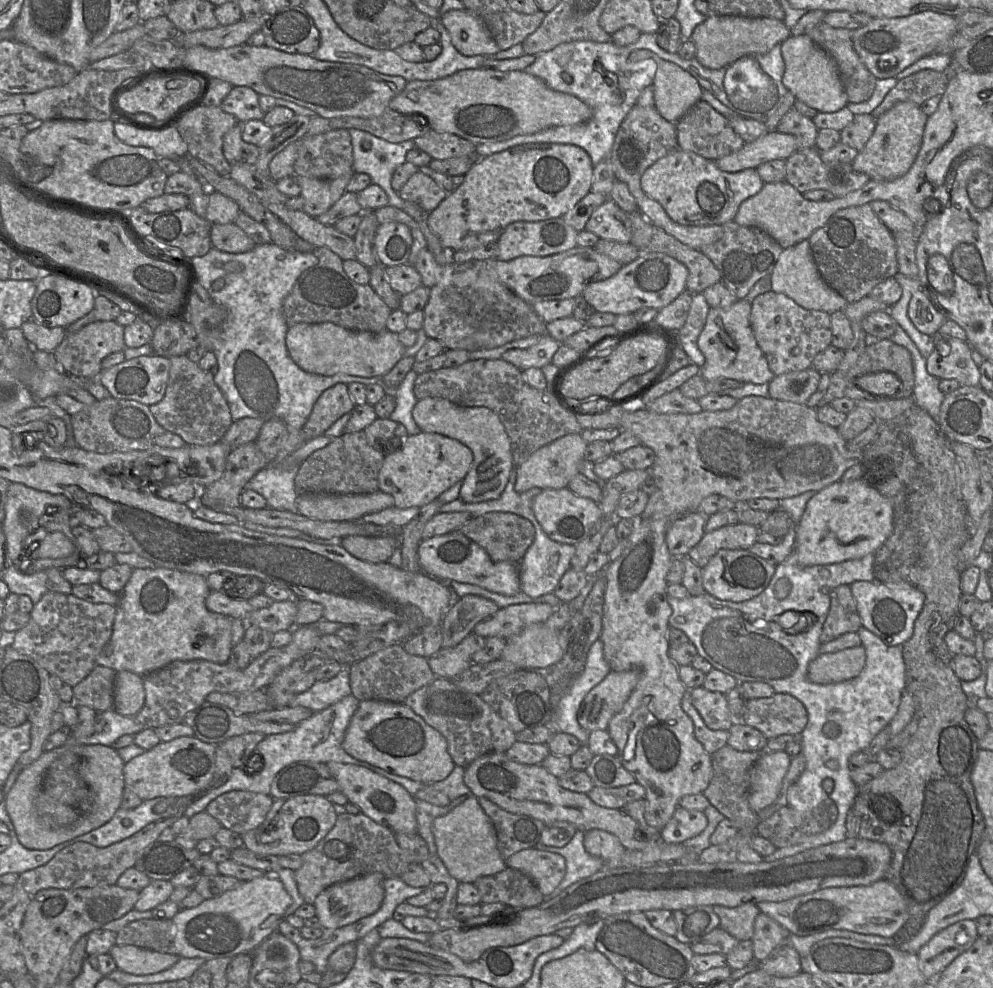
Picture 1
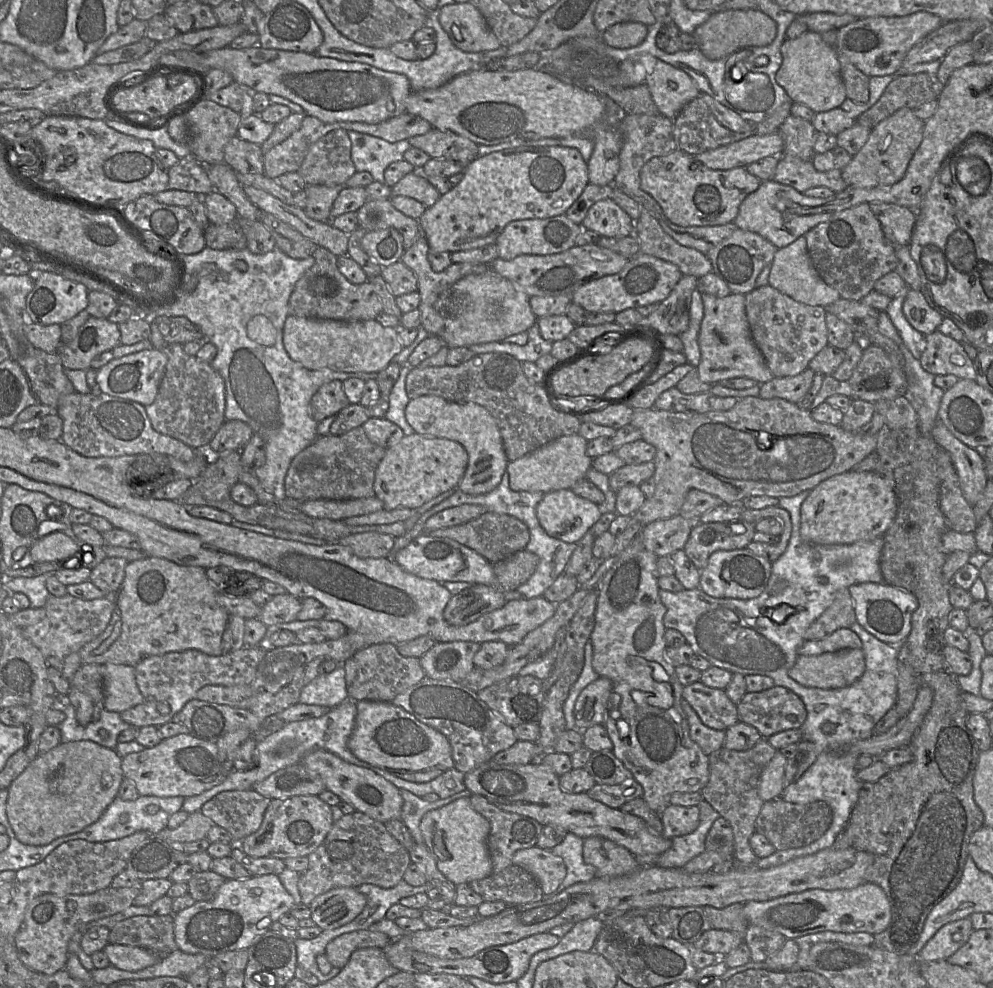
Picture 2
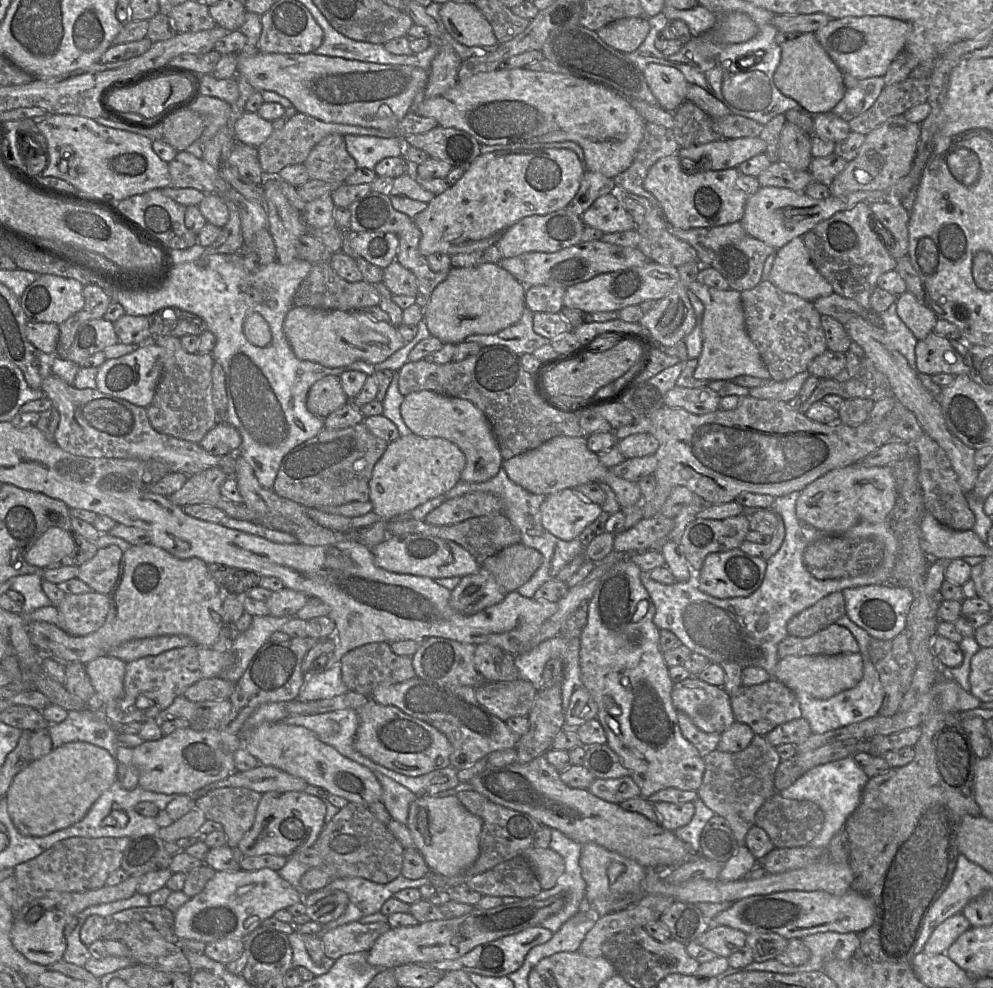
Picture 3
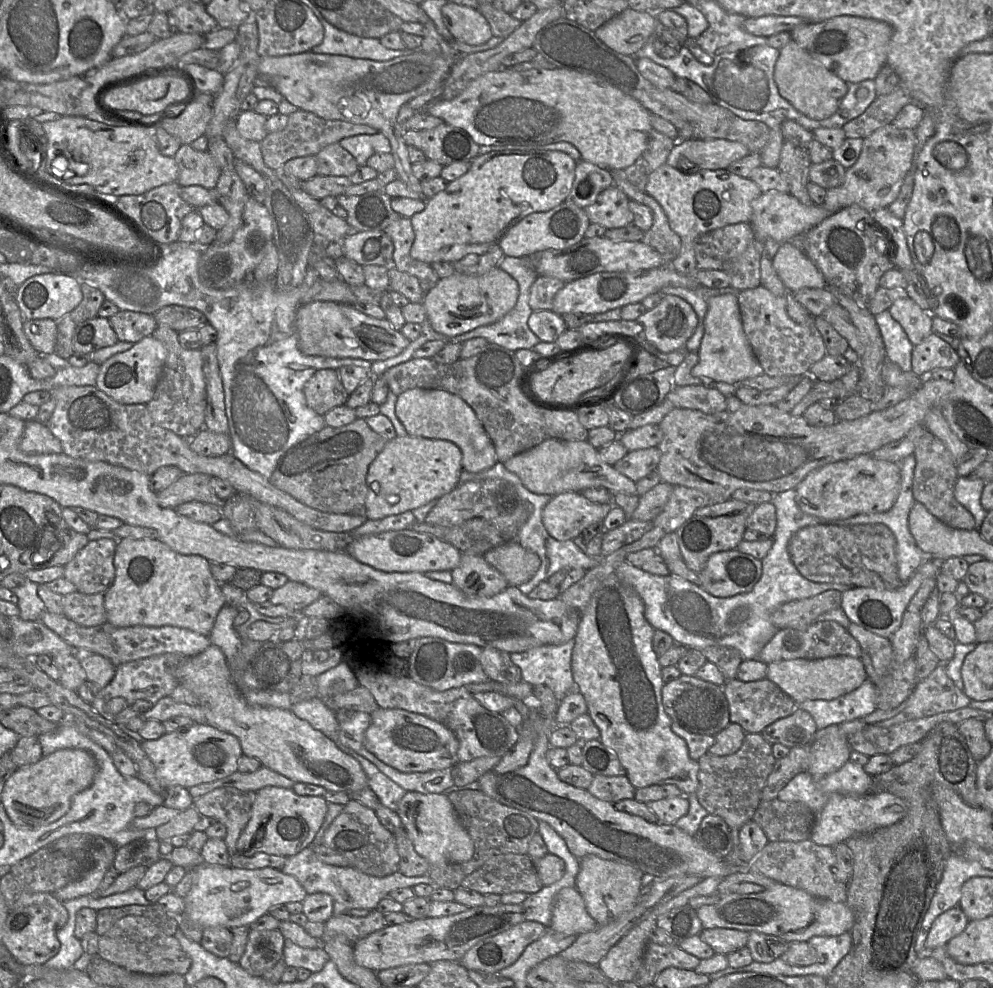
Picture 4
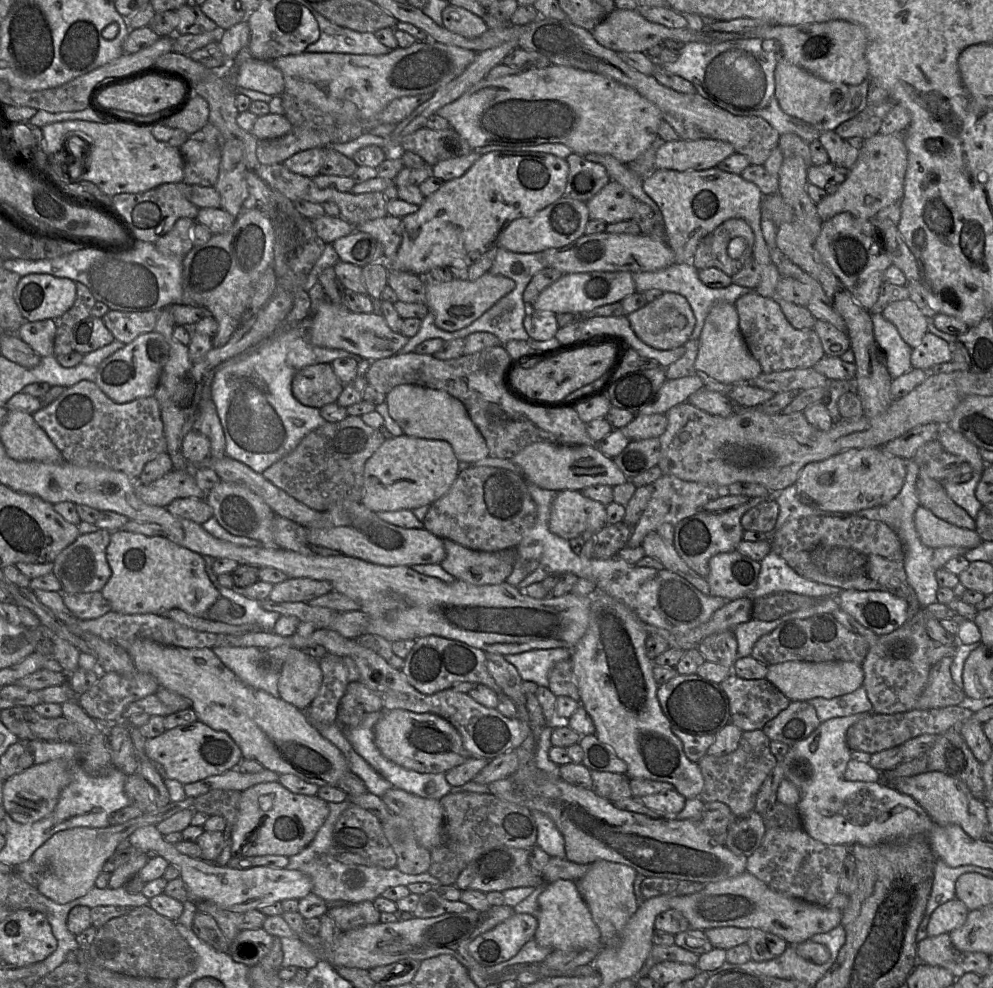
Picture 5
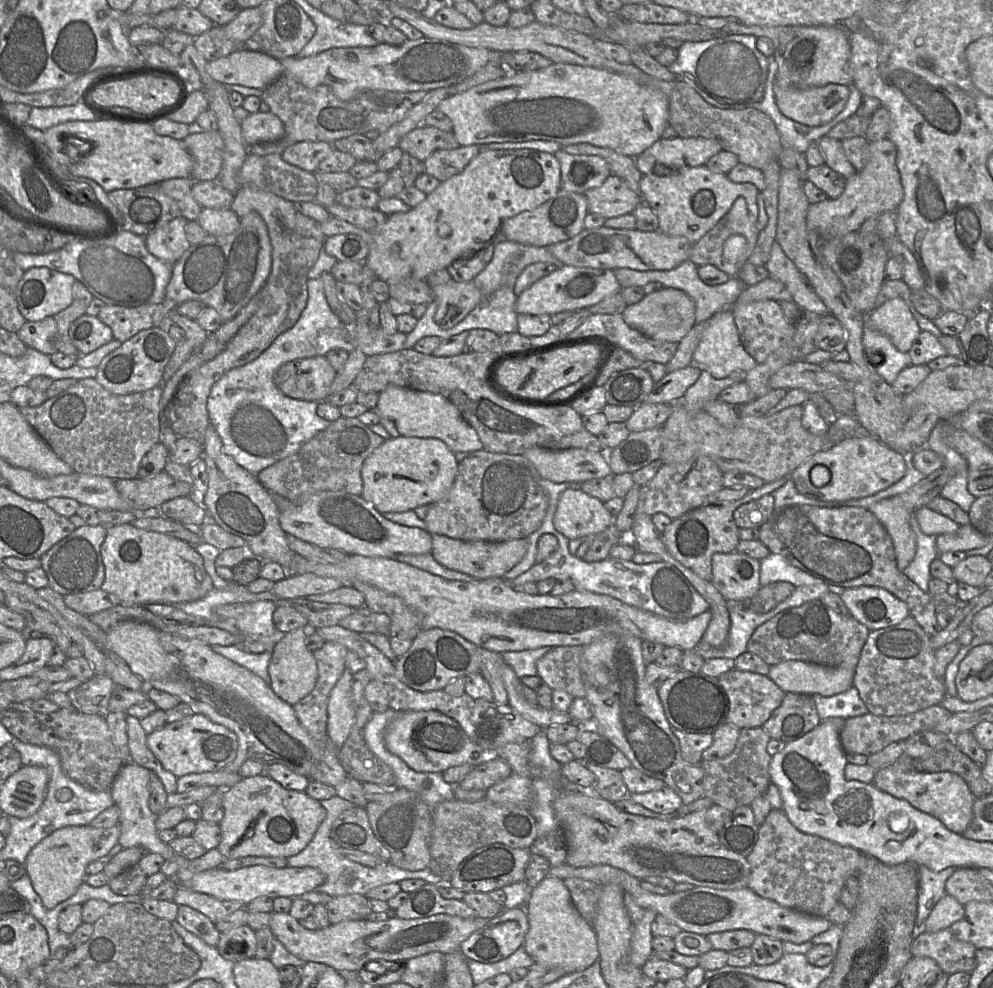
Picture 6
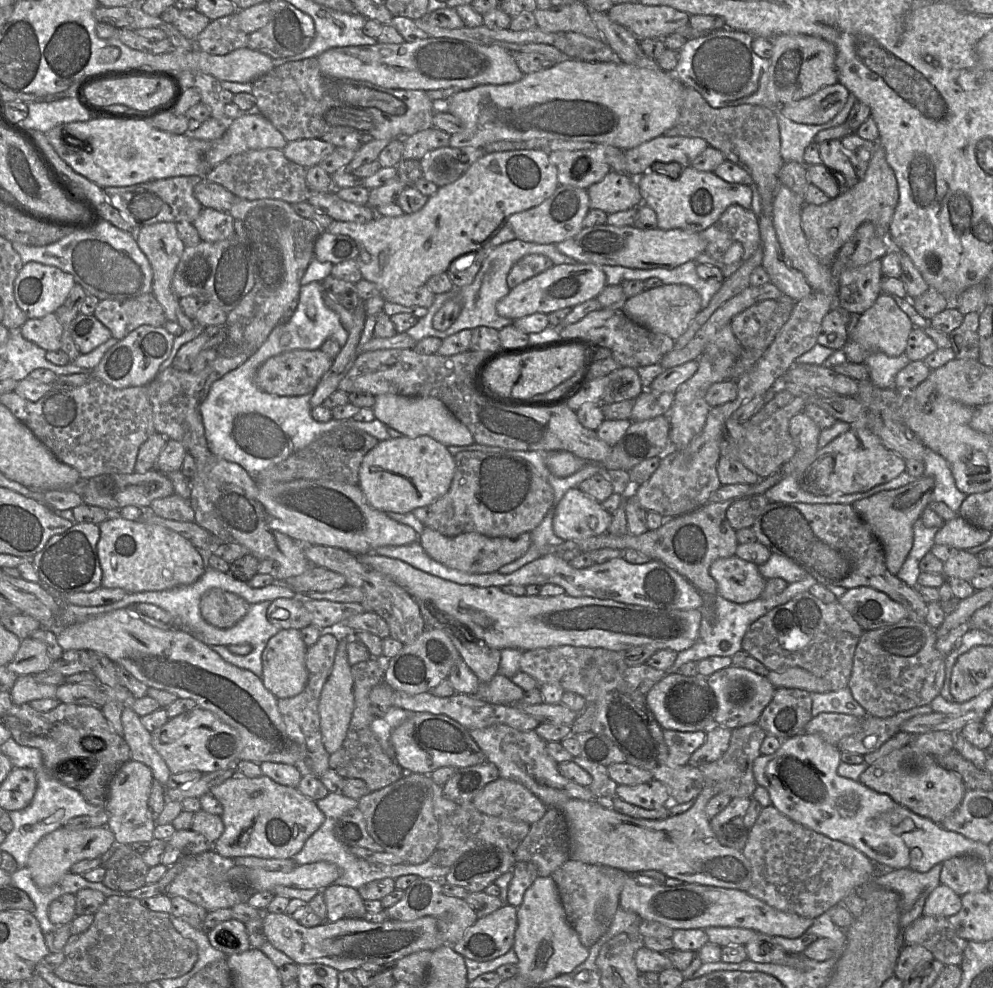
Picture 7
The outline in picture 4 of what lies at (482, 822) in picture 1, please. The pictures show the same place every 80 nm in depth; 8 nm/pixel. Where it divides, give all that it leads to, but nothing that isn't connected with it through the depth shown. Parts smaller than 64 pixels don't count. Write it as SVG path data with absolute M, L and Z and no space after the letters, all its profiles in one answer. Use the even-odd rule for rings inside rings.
M407 791L398 802L396 813L401 818L414 849L430 865L469 861L474 855L474 842L459 820L447 794Z

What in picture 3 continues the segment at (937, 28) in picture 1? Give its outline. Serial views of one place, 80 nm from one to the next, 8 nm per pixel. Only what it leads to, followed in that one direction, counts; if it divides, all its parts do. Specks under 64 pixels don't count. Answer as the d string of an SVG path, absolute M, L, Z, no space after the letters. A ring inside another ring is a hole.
M848 16L831 20L814 32L816 39L843 73L863 80L883 77L890 64L904 50L911 31L908 22L886 16Z

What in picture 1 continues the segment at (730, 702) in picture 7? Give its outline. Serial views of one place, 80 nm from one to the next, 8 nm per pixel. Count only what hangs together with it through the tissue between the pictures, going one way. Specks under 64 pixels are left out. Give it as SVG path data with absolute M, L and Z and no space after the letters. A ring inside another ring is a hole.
M775 692L767 698L749 699L740 720L761 731L768 739L781 735L799 737L807 725L808 713L797 698L790 694Z

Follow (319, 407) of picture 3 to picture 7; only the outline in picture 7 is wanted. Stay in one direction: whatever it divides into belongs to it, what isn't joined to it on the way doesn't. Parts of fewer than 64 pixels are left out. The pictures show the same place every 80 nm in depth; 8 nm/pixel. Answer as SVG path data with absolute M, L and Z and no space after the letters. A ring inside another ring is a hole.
M321 349L286 351L265 361L257 370L254 382L261 390L278 396L312 394L333 360Z

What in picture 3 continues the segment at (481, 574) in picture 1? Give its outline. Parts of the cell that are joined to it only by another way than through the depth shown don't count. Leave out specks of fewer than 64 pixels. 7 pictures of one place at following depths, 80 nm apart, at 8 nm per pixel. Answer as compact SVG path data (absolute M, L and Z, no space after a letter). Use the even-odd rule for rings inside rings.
M425 534L389 535L371 552L376 565L389 572L432 579L464 577L475 574L482 567L467 550L455 542Z

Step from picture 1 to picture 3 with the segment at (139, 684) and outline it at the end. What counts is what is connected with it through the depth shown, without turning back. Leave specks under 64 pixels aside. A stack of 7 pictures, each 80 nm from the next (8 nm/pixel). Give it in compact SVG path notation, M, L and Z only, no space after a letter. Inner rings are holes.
M110 656L98 657L85 664L92 686L104 703L122 695L126 664L123 660Z

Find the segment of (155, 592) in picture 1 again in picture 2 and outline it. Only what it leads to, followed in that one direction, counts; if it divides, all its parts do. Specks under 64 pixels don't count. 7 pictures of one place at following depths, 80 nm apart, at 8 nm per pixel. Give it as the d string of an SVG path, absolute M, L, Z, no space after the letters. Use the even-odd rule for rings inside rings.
M146 556L144 559L128 562L126 567L125 567L125 578L124 578L124 581L121 584L120 588L113 595L106 595L106 596L111 597L111 601L114 603L114 610L113 610L113 613L112 613L111 620L109 622L109 625L107 626L107 628L105 629L105 631L102 634L100 634L97 638L95 638L91 642L87 643L81 649L80 656L81 656L81 660L82 660L83 664L89 663L89 664L103 665L103 664L107 664L107 663L112 663L112 664L123 664L123 665L129 665L129 666L135 667L139 662L141 662L143 659L145 659L149 656L159 656L159 655L164 655L164 654L170 653L170 652L182 652L182 651L189 650L189 649L195 649L195 650L201 651L201 652L203 652L207 655L210 655L210 656L220 656L220 655L223 654L223 650L222 650L222 646L221 646L222 637L223 637L224 631L228 627L228 622L229 622L230 615L227 612L227 610L218 603L219 591L209 580L209 578L207 576L207 573L206 573L206 569L204 569L202 567L181 566L181 565L178 565L178 564L176 564L174 562L171 562L171 561L169 561L167 559L164 559L164 558Z

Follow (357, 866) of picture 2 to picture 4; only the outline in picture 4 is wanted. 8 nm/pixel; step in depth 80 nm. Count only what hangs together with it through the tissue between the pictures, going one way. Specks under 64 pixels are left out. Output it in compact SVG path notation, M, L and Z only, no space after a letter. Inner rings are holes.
M349 800L341 813L332 821L325 830L322 844L343 855L350 862L349 867L356 868L361 872L374 877L385 877L399 870L399 853L393 833L381 824L374 810L361 804L357 800Z

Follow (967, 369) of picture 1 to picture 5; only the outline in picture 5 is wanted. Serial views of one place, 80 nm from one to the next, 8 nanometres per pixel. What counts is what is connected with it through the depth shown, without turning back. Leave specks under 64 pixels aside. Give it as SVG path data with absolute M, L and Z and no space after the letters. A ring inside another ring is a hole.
M926 332L920 344L911 352L911 366L916 369L929 370L935 364L951 360L949 343L930 332Z

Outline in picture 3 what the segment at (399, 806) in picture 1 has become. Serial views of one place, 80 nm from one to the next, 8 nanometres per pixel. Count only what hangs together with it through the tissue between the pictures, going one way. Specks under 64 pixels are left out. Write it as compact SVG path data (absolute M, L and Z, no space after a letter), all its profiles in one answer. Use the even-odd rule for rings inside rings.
M284 721L264 722L243 733L243 746L260 764L273 766L303 778L309 785L323 787L349 802L366 806L373 802L382 802L382 786L374 771L343 756L303 726L286 724Z

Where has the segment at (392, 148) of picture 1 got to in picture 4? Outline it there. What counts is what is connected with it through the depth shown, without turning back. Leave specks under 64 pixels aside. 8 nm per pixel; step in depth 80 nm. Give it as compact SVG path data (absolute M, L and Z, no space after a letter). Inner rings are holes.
M381 132L343 138L339 144L356 159L359 166L365 166L375 153L391 153L390 141Z

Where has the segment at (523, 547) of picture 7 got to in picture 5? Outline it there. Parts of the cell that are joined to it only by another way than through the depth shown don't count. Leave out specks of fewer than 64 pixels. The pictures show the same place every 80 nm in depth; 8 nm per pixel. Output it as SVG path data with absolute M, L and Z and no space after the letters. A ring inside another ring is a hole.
M443 539L443 543L446 556L440 565L457 580L473 585L500 584L513 571L515 549L486 552L466 548L449 539Z

